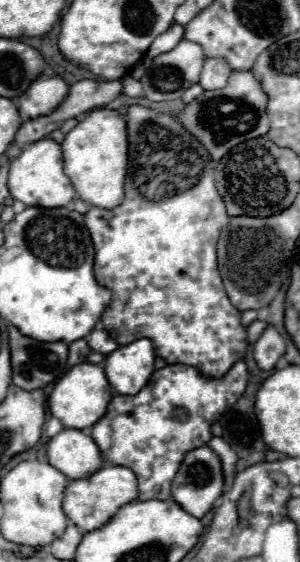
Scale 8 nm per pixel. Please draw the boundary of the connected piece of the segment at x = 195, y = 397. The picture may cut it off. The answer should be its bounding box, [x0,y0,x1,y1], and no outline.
[90,360,246,500]

